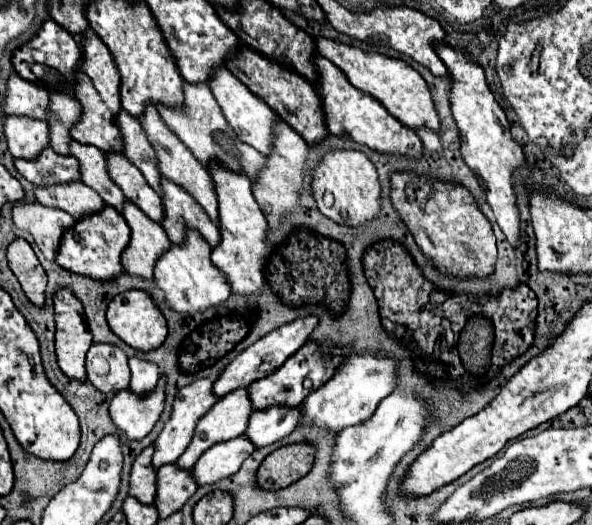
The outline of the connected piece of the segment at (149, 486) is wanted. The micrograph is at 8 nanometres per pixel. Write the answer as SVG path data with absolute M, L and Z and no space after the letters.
M154 445L146 447L134 461L130 473L130 495L150 505L156 499L156 469L152 467Z

